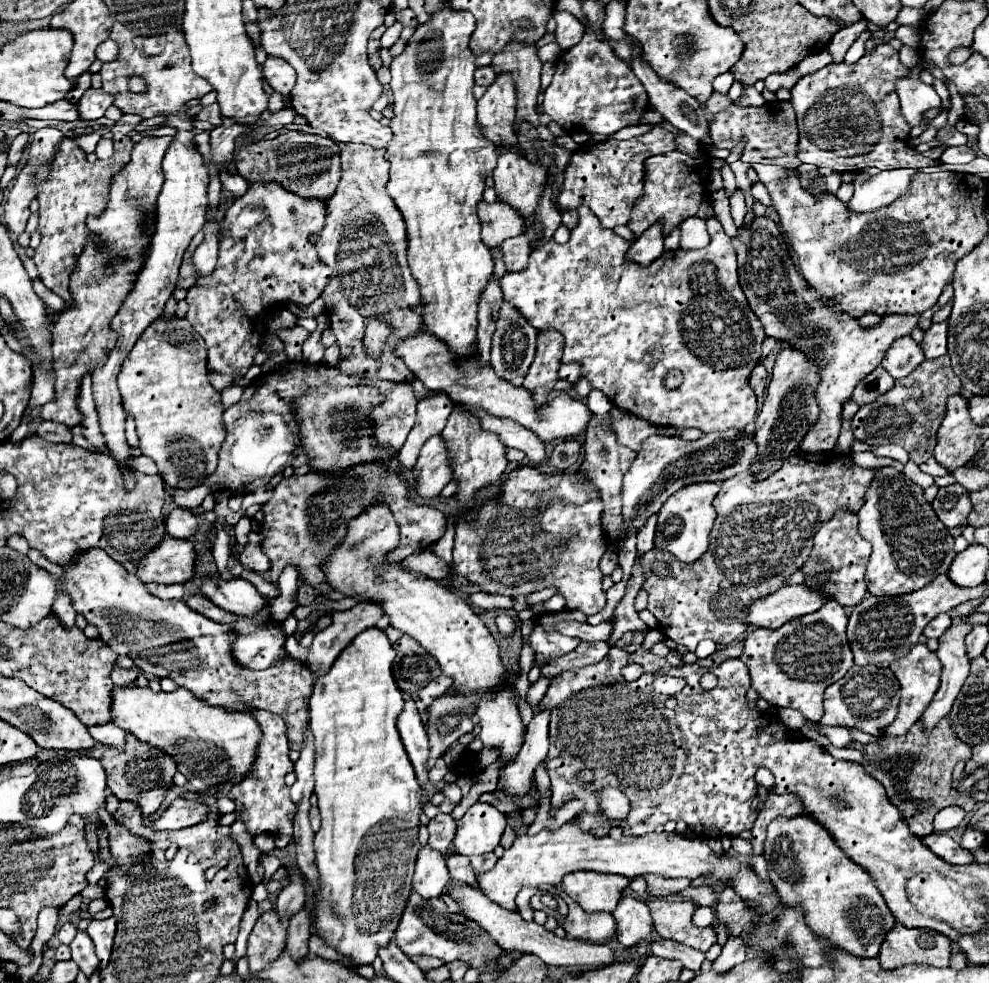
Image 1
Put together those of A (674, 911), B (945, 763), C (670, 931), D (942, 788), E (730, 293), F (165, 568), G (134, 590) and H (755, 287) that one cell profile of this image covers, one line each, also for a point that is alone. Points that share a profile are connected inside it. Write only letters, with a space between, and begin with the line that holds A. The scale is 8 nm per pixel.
A C
B D
E
F
G
H

